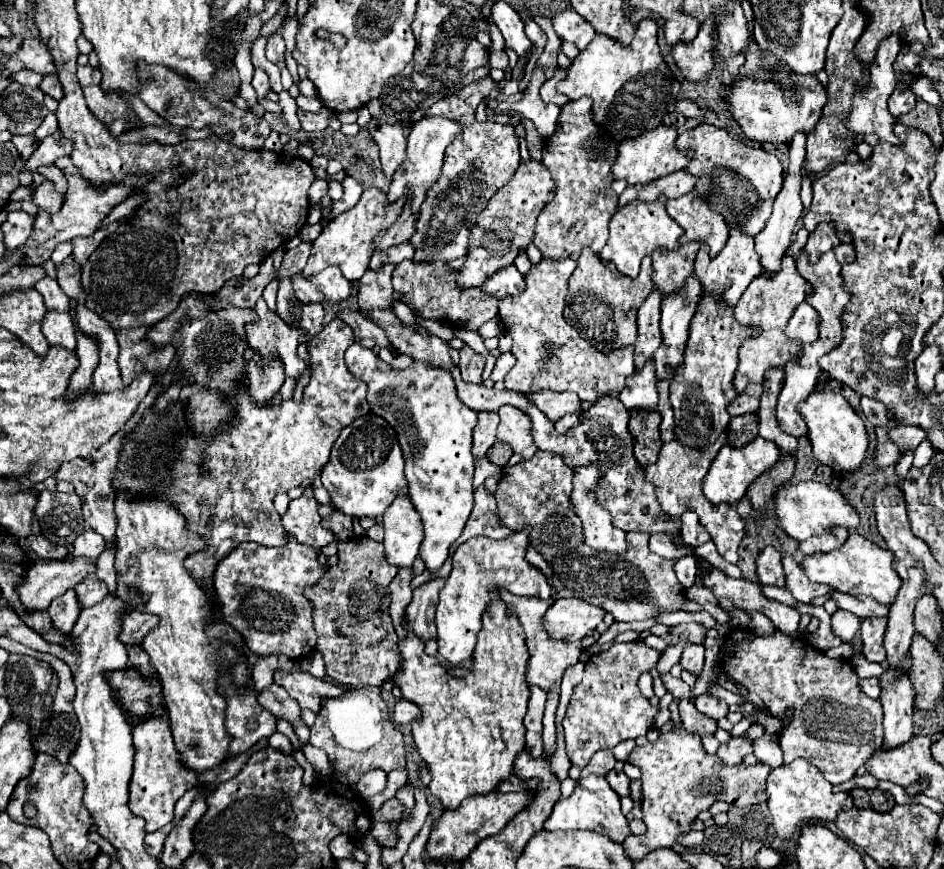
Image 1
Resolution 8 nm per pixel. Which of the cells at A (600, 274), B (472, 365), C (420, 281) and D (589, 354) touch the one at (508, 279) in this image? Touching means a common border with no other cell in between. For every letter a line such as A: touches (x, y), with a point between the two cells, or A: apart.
A: apart
B: apart
C: touches (488, 295)
D: touches (518, 293)

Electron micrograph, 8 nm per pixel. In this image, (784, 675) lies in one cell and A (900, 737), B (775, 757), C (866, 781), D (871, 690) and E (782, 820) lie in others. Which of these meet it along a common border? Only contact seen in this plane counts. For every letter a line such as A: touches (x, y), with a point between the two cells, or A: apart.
A: touches (882, 723)
B: touches (781, 748)
C: touches (844, 781)
D: touches (864, 693)
E: touches (814, 766)

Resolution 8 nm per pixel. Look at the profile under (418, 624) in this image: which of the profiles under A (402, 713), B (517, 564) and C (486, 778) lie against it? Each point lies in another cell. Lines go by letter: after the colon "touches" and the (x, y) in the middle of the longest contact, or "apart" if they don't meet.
A: apart
B: touches (435, 609)
C: touches (412, 629)

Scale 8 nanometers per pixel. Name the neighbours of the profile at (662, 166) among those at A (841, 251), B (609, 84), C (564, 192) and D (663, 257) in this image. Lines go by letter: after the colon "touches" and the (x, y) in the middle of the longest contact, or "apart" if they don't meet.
A: apart
B: touches (640, 133)
C: touches (614, 163)
D: apart

